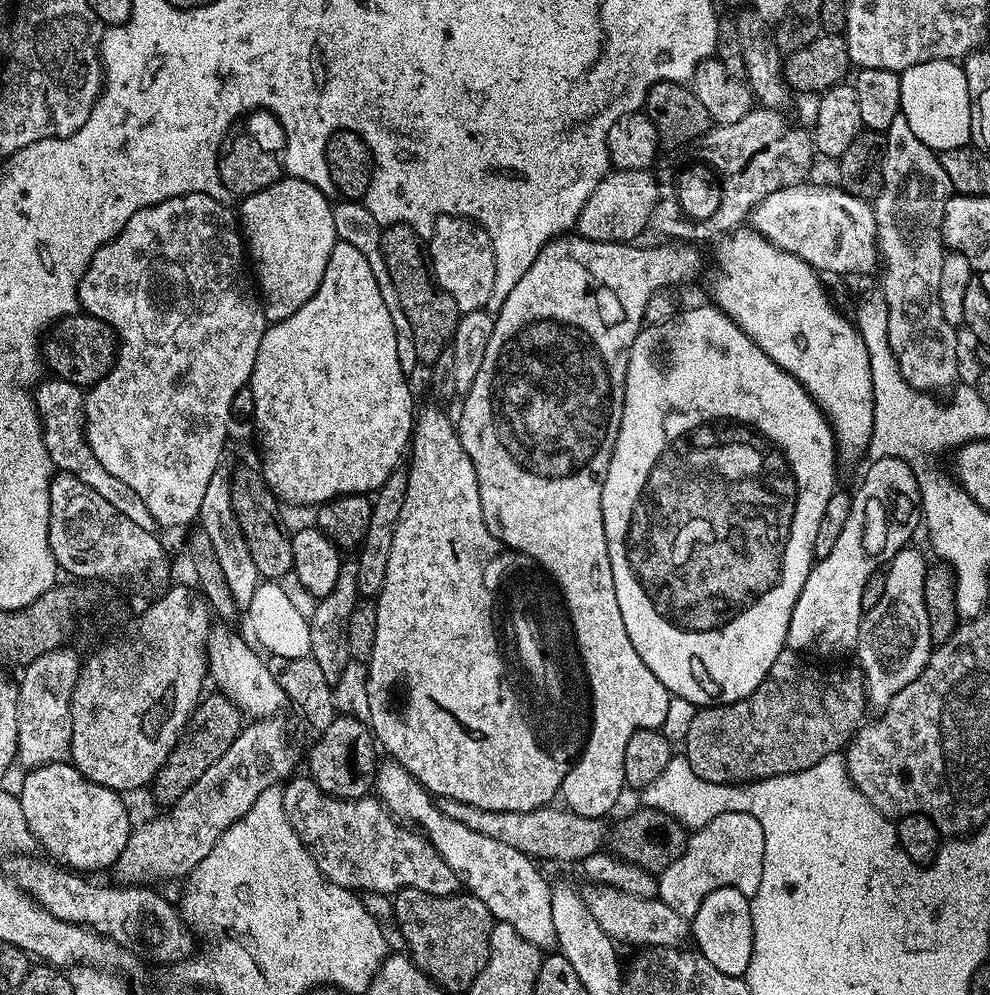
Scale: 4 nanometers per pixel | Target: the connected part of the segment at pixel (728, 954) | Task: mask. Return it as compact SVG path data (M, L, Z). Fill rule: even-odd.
M719 888L702 900L698 914L690 917L691 939L695 942L695 951L700 952L722 974L743 977L750 966L750 954L754 950L752 937L752 902L742 890Z

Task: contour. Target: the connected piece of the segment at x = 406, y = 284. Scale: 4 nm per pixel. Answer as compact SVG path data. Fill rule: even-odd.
M390 224L380 233L386 270L390 270L394 290L398 290L402 314L406 314L406 322L410 322L410 330L414 334L417 361L421 365L431 366L451 345L462 313L458 310L454 298L450 298L450 294L442 290L436 277L432 275L430 257L425 241L420 241L420 236L421 233L410 224Z

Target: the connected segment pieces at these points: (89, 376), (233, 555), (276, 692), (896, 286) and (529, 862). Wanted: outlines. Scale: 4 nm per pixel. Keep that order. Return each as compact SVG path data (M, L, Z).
M87 314L64 316L52 325L42 340L42 355L47 371L53 377L91 386L101 380L114 366L118 337L106 322Z
M225 469L216 470L214 477L206 488L205 497L202 498L202 506L199 508L197 521L199 527L210 534L210 542L214 542L214 554L218 554L218 562L222 565L222 574L230 586L230 594L234 594L234 602L238 606L247 606L250 598L254 598L254 590L262 582L258 566L254 566L254 557L250 554L250 546L242 532L242 526L238 524L234 514L232 483L229 473Z
M232 626L213 627L212 633L208 636L210 680L211 683L213 680L220 687L217 689L231 698L240 707L241 712L249 717L272 718L283 710L286 697L282 686L276 681L276 673L272 671L266 660L264 664L265 657L251 643L249 644L232 629Z
M901 115L898 118L894 118L894 122L890 122L884 138L884 150L879 165L884 185L881 186L880 192L874 201L876 210L876 247L879 259L882 261L882 272L884 268L884 289L882 289L882 295L888 307L888 317L890 318L890 350L892 351L892 357L896 359L896 365L902 374L902 378L906 378L909 386L917 388L919 392L940 394L943 388L945 390L951 389L957 383L956 375L960 372L960 348L956 345L957 329L950 322L946 322L946 317L942 314L942 306L938 303L938 285L942 274L942 262L946 255L944 207L954 194L954 189L950 178L946 174L946 170L942 170L942 162L939 155L933 152L931 148L927 148L922 142L918 142L918 138L914 135L914 130L910 130L910 122L906 122L906 118Z
M388 758L385 761L376 769L374 792L380 803L397 820L422 830L440 857L448 863L450 870L462 877L463 887L484 903L493 918L499 923L514 926L514 930L518 930L518 934L522 934L522 938L526 938L526 942L535 948L555 949L554 914L550 914L552 890L549 881L540 877L536 869L537 861L514 850L514 846L505 846L494 838L486 838L486 834L470 830L470 826L464 826L462 822L454 822L454 818L440 809L433 794L427 792L397 760Z

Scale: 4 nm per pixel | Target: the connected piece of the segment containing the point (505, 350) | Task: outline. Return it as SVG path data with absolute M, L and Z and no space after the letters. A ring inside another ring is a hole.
M561 234L549 240L546 247L540 251L538 258L534 258L534 266L530 266L530 270L526 270L525 276L518 282L518 286L514 286L514 290L510 290L510 295L506 298L506 302L498 304L498 311L495 313L496 321L494 322L494 335L490 338L490 346L486 346L486 358L482 358L482 367L478 369L478 378L474 378L474 386L470 386L470 390L463 393L462 400L464 405L460 408L460 420L458 416L458 431L460 433L460 441L466 450L466 454L470 454L470 462L474 462L474 474L478 478L478 494L482 498L482 518L486 518L486 526L490 530L490 534L501 545L504 544L508 548L513 548L516 552L521 552L521 557L528 560L537 560L542 566L551 569L552 573L558 578L558 583L562 585L562 600L563 603L568 603L568 612L572 615L572 628L576 631L576 644L580 647L580 660L584 663L584 672L588 675L588 684L592 687L590 691L590 731L588 739L584 741L584 751L576 757L576 763L573 764L572 769L566 774L566 778L560 787L560 796L562 797L562 804L565 809L574 814L578 814L582 818L594 818L595 820L607 817L607 812L615 806L620 800L620 795L626 792L626 785L624 782L624 771L622 770L622 762L626 759L626 742L630 742L632 735L643 728L655 728L657 730L663 729L665 726L664 719L668 716L668 700L670 701L670 693L666 690L666 686L662 686L662 682L658 682L658 678L654 678L654 674L650 674L650 666L646 666L646 662L642 662L642 658L638 658L638 650L634 650L634 642L630 642L630 634L626 634L626 625L622 623L622 610L618 610L618 594L614 586L614 574L610 570L610 550L606 546L606 530L604 529L604 519L602 518L602 486L606 482L606 470L610 470L610 458L614 454L614 446L618 442L618 426L622 426L624 421L624 391L626 390L626 370L630 362L630 350L634 346L634 338L638 338L638 334L645 327L644 315L646 314L646 302L650 302L650 298L655 292L667 289L668 284L688 284L700 271L704 268L704 256L699 252L701 250L695 243L689 242L660 242L657 248L635 248L635 243L629 242L627 244L615 244L614 242L594 242L588 240L585 236L579 234Z

